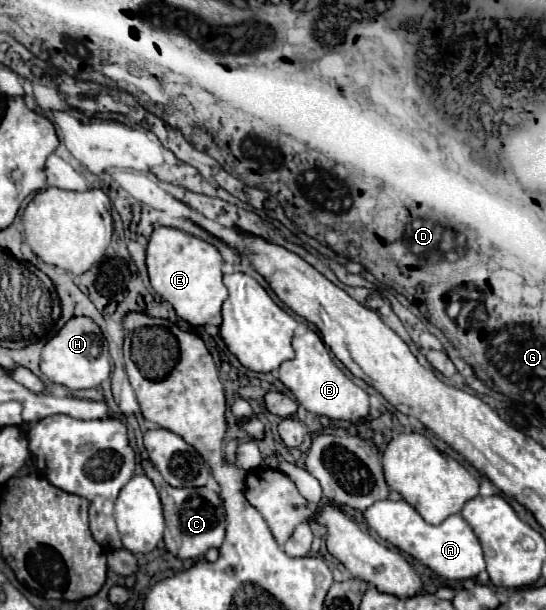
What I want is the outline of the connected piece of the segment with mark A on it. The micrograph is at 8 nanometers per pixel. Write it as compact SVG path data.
M379 500L373 506L369 506L363 512L363 516L365 516L365 522L369 524L369 528L373 532L377 532L383 540L387 540L389 544L407 552L409 556L423 562L427 568L431 568L433 572L437 572L439 576L443 576L447 580L475 578L479 572L485 570L481 544L479 544L475 532L471 530L471 526L463 520L461 512L449 516L443 524L433 526L433 524L427 524L421 518L421 514L405 500L397 500L397 502Z

